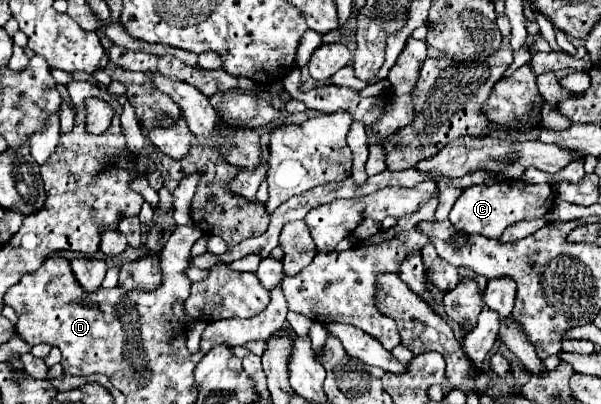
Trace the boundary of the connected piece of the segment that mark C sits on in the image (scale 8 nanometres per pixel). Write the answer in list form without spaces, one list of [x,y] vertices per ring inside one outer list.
[[[502,180],[494,186],[466,188],[454,202],[450,222],[456,230],[466,234],[480,234],[486,238],[498,238],[502,232],[520,220],[542,218],[554,206],[554,190],[550,184],[528,184],[524,180]]]

